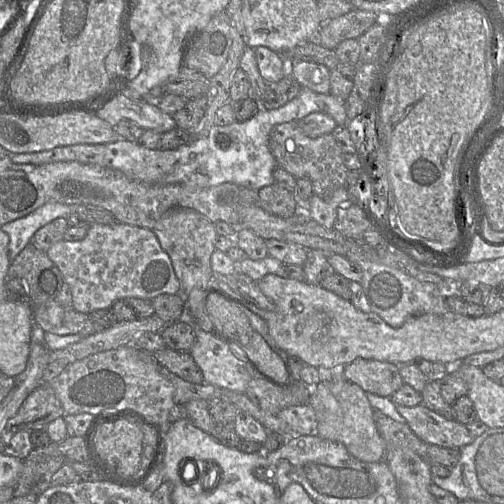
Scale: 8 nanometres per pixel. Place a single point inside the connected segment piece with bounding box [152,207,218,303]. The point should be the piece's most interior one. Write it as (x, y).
(188, 237)

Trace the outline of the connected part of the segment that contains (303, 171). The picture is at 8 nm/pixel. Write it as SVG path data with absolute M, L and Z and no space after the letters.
M297 121L275 125L270 131L269 148L277 166L296 179L306 178L312 183L313 193L322 199L330 199L341 186L345 186L348 169L342 161L342 151L331 133L316 138L306 136Z

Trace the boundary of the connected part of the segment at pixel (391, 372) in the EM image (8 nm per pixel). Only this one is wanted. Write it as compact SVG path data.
M356 358L339 371L347 381L379 396L391 397L404 384L400 365L387 361Z

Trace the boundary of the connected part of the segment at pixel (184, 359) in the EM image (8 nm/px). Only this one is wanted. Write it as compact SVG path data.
M168 347L153 352L155 360L164 368L185 381L202 384L203 374L189 352L180 352Z

